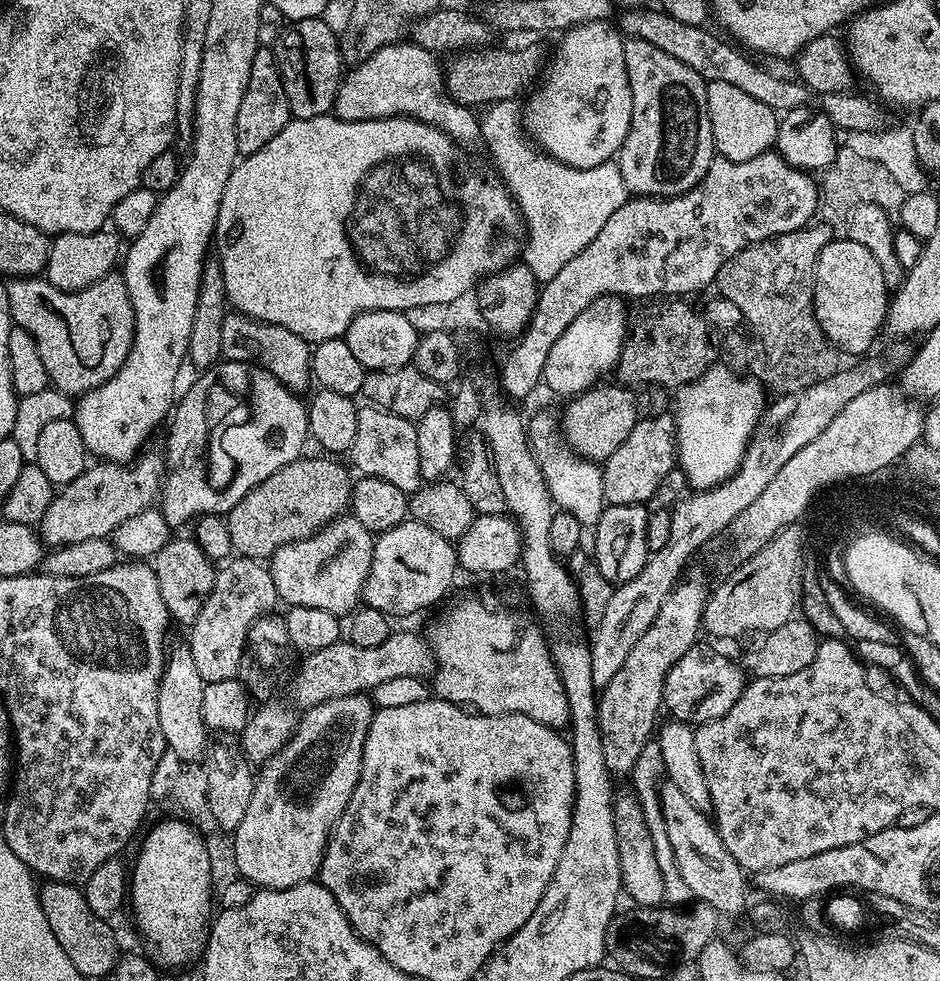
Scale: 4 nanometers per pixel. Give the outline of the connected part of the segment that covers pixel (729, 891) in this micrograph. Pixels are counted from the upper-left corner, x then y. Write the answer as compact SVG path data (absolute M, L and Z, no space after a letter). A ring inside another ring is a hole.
M668 779L661 783L658 791L662 818L666 822L666 838L670 838L670 850L674 850L678 874L682 874L682 882L686 882L689 893L697 901L716 908L725 918L738 915L744 907L745 911L750 904L748 884L744 881L746 873L738 866L738 862L734 862L734 854L726 850L709 813L698 810Z

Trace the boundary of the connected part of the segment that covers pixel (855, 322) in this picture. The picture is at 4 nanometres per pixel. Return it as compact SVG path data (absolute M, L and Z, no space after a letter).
M834 238L818 254L813 310L825 338L841 353L849 352L852 358L864 354L859 352L866 351L885 327L889 303L890 289L882 278L882 266L862 242Z

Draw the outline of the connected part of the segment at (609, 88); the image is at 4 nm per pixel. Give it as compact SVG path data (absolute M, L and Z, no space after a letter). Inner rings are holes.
M599 20L570 28L559 40L556 57L547 61L542 79L531 89L529 100L523 101L523 130L558 162L596 167L619 153L630 130L632 95L626 74L625 37L611 23Z

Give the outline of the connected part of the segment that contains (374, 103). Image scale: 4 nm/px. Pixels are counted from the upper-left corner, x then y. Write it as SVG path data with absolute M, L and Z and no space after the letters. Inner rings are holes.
M415 42L404 43L387 44L361 64L355 65L351 70L343 73L336 91L335 115L339 116L341 120L381 120L387 116L411 116L414 120L421 120L423 124L429 124L442 130L461 146L469 146L468 144L474 143L475 140L479 141L481 139L481 117L469 105L459 104L453 96L449 96L445 73L442 71L441 65L440 68L436 65L437 57Z

